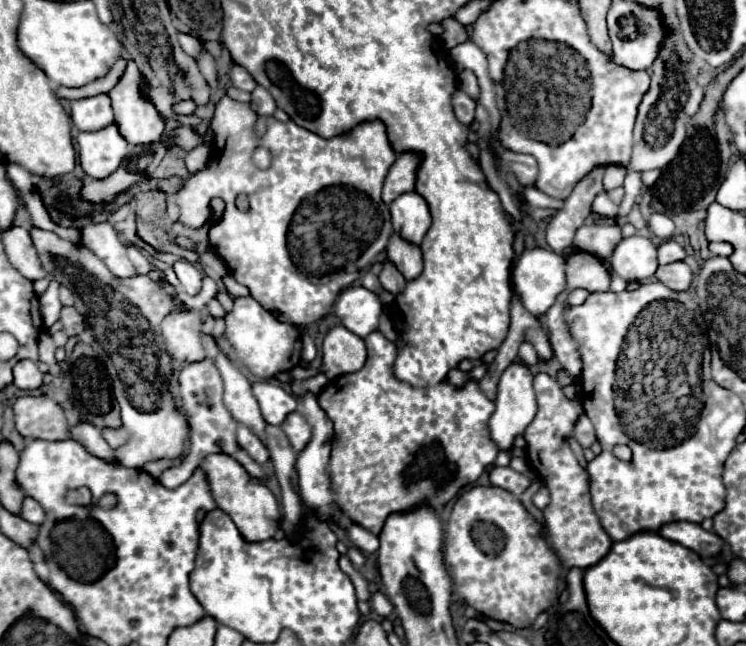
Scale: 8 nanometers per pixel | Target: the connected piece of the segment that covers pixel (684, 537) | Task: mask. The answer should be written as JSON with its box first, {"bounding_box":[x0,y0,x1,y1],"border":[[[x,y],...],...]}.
{"bounding_box":[657,521,723,557],"border":[[[689,521],[667,523],[657,533],[661,533],[661,537],[665,537],[669,541],[677,541],[677,543],[685,545],[687,549],[693,549],[695,553],[705,555],[705,557],[717,555],[723,547],[723,539],[719,535],[715,535],[713,531],[705,531],[701,525],[689,523]]]}

